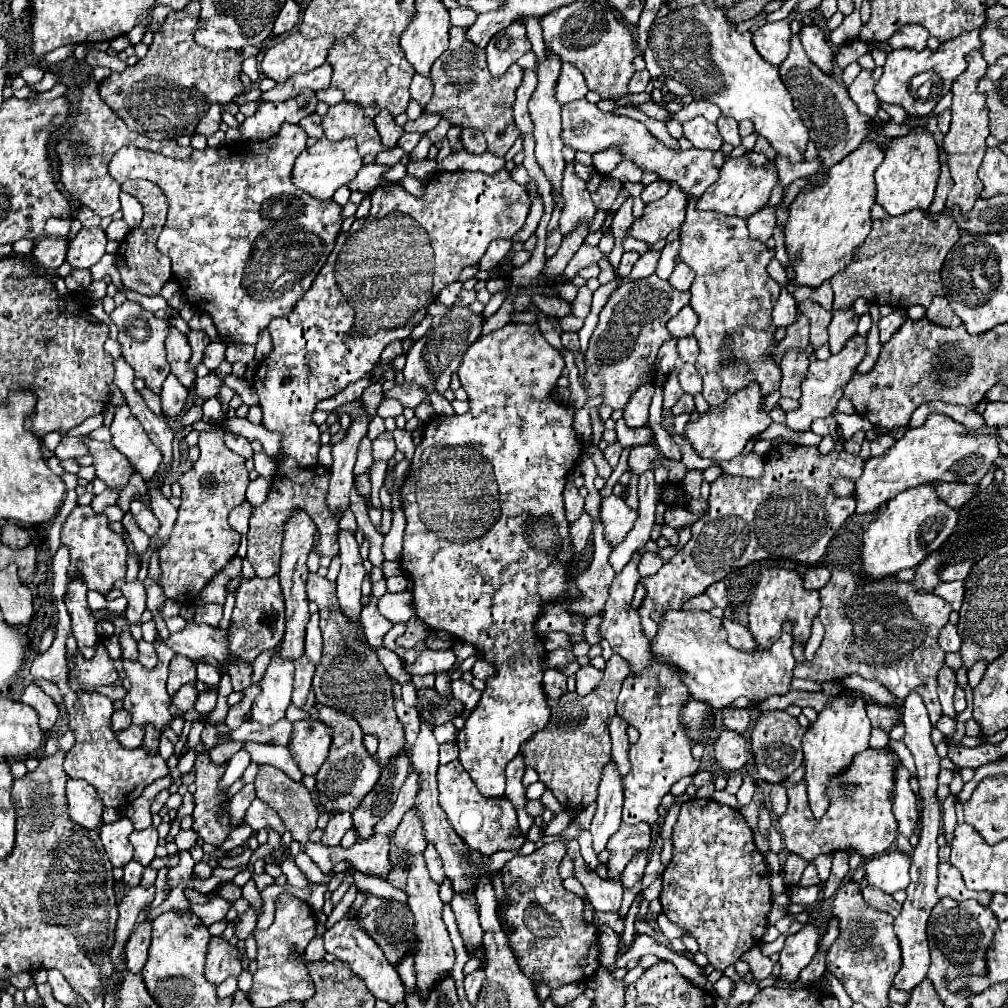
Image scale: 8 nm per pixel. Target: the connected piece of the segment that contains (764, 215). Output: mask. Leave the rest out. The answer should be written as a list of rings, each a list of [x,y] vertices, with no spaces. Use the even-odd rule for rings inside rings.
[[[771,207],[759,209],[755,215],[751,215],[751,219],[747,219],[747,227],[749,227],[749,235],[751,239],[757,241],[767,241],[773,235],[775,229],[775,213]]]

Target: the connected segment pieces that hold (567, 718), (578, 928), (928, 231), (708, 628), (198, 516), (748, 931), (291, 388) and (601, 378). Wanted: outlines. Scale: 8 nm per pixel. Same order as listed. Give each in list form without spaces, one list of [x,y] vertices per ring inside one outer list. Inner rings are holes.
[[[613,655],[607,661],[605,675],[595,689],[585,697],[571,691],[561,695],[555,703],[551,703],[551,723],[523,745],[525,765],[539,773],[539,781],[569,811],[579,811],[597,799],[599,775],[611,759],[609,721],[615,717],[615,699],[627,675],[627,661]]]
[[[561,842],[544,844],[533,855],[517,855],[501,871],[509,901],[501,913],[513,927],[507,937],[519,967],[535,981],[541,1001],[555,987],[590,980],[600,965],[598,931],[583,919],[581,897],[565,891],[557,873],[565,853],[567,847]]]
[[[877,203],[871,209],[873,229],[855,251],[851,265],[831,279],[835,303],[833,309],[851,307],[855,299],[863,297],[875,305],[891,305],[897,309],[909,309],[911,305],[927,307],[933,297],[945,295],[941,283],[941,267],[949,249],[959,241],[961,233],[949,215],[943,215],[939,223],[933,223],[923,211],[909,211],[899,217],[887,215]]]
[[[669,611],[655,615],[659,631],[651,639],[651,655],[661,663],[671,663],[683,673],[683,683],[691,691],[691,697],[707,703],[713,709],[723,709],[737,697],[747,697],[755,709],[761,707],[771,695],[787,695],[789,683],[793,679],[795,659],[791,655],[791,623],[783,623],[783,635],[773,643],[769,651],[743,653],[727,643],[727,633],[723,631],[721,619],[715,619],[707,611]]]
[[[223,431],[200,432],[198,447],[199,459],[191,470],[179,477],[179,483],[183,487],[179,517],[173,527],[171,539],[159,551],[159,585],[163,587],[167,599],[179,603],[197,601],[207,581],[235,557],[241,535],[229,527],[227,515],[231,509],[245,501],[245,491],[249,485],[245,459],[225,447]],[[193,485],[197,487],[197,491],[191,491]]]
[[[689,799],[681,805],[679,819],[673,827],[673,859],[663,873],[661,905],[671,923],[687,929],[699,943],[699,951],[707,955],[715,969],[735,965],[751,947],[759,945],[767,929],[767,913],[771,909],[769,867],[763,853],[753,843],[753,831],[739,809],[731,809],[713,799]]]
[[[329,255],[311,291],[295,303],[291,313],[271,321],[273,351],[259,363],[253,377],[259,407],[263,409],[263,425],[269,431],[283,433],[283,453],[293,457],[303,469],[315,467],[321,447],[319,427],[311,421],[315,405],[321,399],[341,393],[347,383],[367,375],[379,363],[381,351],[395,339],[407,339],[413,327],[413,323],[407,323],[403,331],[359,335],[359,331],[355,331],[355,307],[351,307],[351,303],[343,299],[343,291],[335,287],[335,255]]]
[[[655,273],[645,277],[645,279],[637,279],[637,281],[627,281],[621,287],[617,287],[617,291],[611,295],[611,299],[607,301],[607,305],[601,309],[599,315],[599,323],[589,339],[589,349],[585,353],[585,379],[589,383],[587,395],[603,395],[605,399],[609,399],[609,407],[613,409],[625,409],[631,395],[645,383],[653,383],[655,381],[655,361],[657,361],[657,351],[659,347],[671,339],[671,333],[667,331],[667,321],[671,317],[675,317],[685,305],[689,303],[689,291],[677,291],[675,287],[669,285],[669,281],[659,279]]]

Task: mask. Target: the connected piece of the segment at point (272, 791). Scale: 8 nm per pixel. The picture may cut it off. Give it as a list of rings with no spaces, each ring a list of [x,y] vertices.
[[[263,765],[257,779],[255,779],[255,785],[257,785],[257,797],[263,799],[283,821],[285,829],[291,833],[293,841],[297,841],[301,845],[301,851],[305,851],[305,843],[309,841],[309,833],[317,829],[317,807],[311,799],[311,793],[305,789],[305,785],[301,781],[295,781],[291,777],[287,777],[281,769],[277,767],[269,767],[269,765]]]

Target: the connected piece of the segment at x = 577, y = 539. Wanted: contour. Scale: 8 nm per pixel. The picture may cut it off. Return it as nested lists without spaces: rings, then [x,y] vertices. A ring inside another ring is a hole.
[[[583,513],[579,517],[579,521],[575,521],[569,529],[569,537],[571,537],[571,545],[573,545],[573,553],[575,557],[583,551],[585,543],[587,543],[587,537],[591,533],[591,517],[587,513]]]

